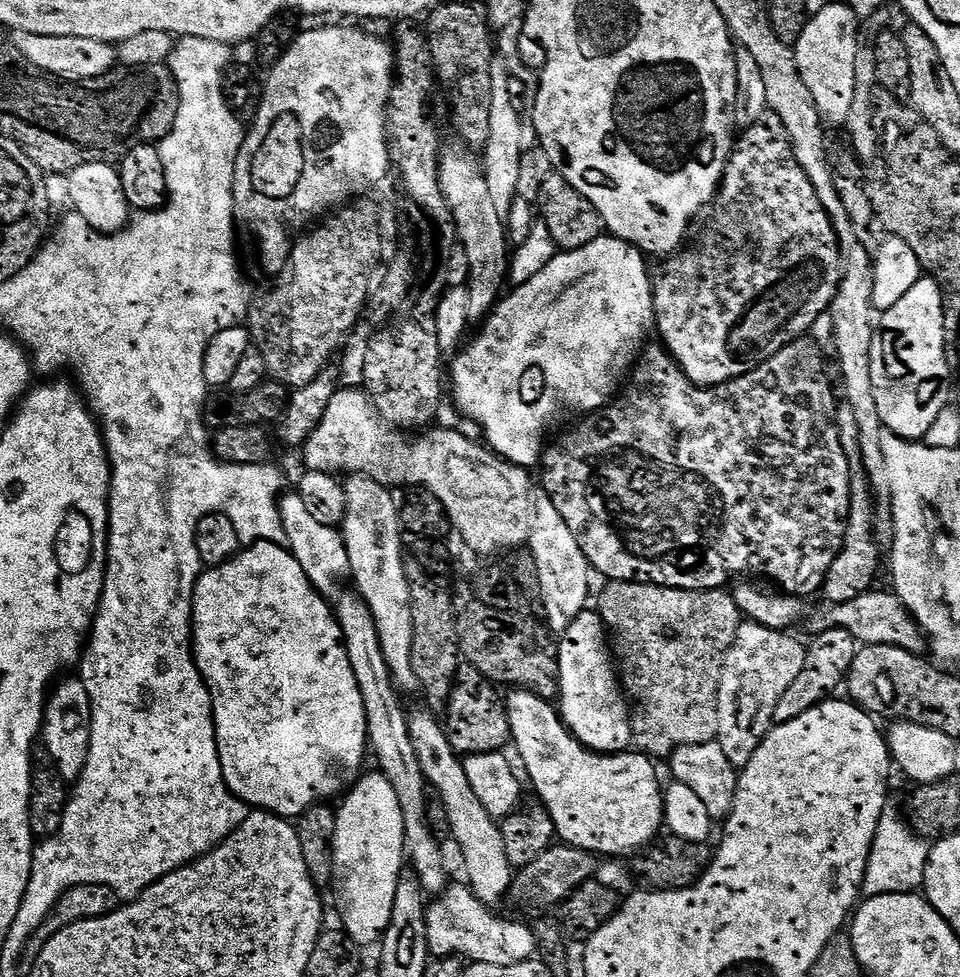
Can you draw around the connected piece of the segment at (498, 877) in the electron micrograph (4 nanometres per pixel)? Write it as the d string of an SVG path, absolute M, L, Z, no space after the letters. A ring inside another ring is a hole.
M431 711L411 713L408 730L414 744L416 757L422 766L422 774L429 785L442 798L448 811L450 836L456 839L458 847L464 851L464 868L468 871L467 883L474 895L484 904L496 906L503 896L509 895L514 879L514 869L508 863L506 850L502 842L499 823L478 802L470 781L466 779L464 761L450 746L441 721Z

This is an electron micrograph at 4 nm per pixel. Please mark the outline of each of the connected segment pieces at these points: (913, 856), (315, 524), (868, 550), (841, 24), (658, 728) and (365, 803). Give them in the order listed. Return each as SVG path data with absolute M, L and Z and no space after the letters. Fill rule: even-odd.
M895 806L885 808L878 822L870 858L864 871L863 895L869 897L903 892L915 893L923 885L929 851L929 841L912 831L912 825L908 823L901 809L899 812Z
M298 494L281 495L278 503L280 505L280 517L284 527L284 539L286 547L292 553L292 557L302 566L306 578L316 587L317 592L325 598L337 595L336 580L349 575L348 555L344 545L343 535L336 528L322 526L313 516L306 511L302 498Z
M846 402L837 403L834 417L838 438L842 450L850 466L850 510L848 511L848 525L844 531L844 548L834 558L834 566L824 579L822 589L823 599L829 604L842 604L858 598L864 592L873 591L876 571L880 568L882 549L873 539L873 496L872 485L868 482L868 475L862 462L862 454L858 450L858 422L854 419L854 410Z
M834 2L822 10L811 13L802 38L794 45L798 74L810 90L820 119L825 125L847 125L850 118L850 106L854 102L854 57L858 51L858 34L861 21L847 2Z
M612 582L608 589L600 596L598 611L604 619L604 627L610 637L610 648L614 653L615 663L618 665L618 676L622 681L622 687L630 701L632 713L632 738L637 749L643 750L649 757L671 757L675 748L682 746L694 746L695 744L711 744L718 737L718 686L720 685L720 665L724 662L724 655L734 642L742 623L742 615L735 604L733 593L728 590L712 588L708 592L695 592L694 590L682 590L681 588L663 588L653 584L625 584Z
M376 770L369 776L361 775L347 789L343 800L344 805L339 805L336 814L336 837L332 840L336 904L348 937L358 946L375 945L388 928L394 894L406 868L401 807L390 782Z

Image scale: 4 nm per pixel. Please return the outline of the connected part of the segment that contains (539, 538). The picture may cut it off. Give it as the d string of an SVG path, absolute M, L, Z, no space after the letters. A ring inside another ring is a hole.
M543 492L537 493L533 499L527 543L536 568L540 600L548 618L547 627L554 634L563 634L569 628L570 622L587 609L586 600L590 592L592 567L582 553L582 548L578 546L578 540L566 525L565 519Z

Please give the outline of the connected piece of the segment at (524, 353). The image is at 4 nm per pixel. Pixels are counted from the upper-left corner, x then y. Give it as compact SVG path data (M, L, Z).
M601 234L598 239L590 241L586 246L582 246L581 248L569 248L567 250L560 250L555 253L555 256L550 262L547 262L546 266L542 266L540 270L537 272L531 273L527 277L529 279L525 282L525 284L520 284L517 286L516 289L513 290L512 293L509 294L508 297L505 298L504 301L497 303L495 307L496 308L492 312L492 317L489 318L488 321L484 324L484 329L481 330L480 333L477 334L476 337L473 338L472 341L469 342L468 345L465 343L463 347L459 349L451 357L450 360L450 384L452 380L452 400L454 403L456 403L456 408L458 411L461 412L464 416L469 416L470 419L473 420L474 423L477 424L478 427L481 428L482 431L484 431L484 437L482 437L483 443L487 445L491 451L495 452L497 456L500 457L501 460L506 460L510 464L516 465L518 468L523 468L525 470L532 470L532 467L539 465L541 463L544 450L546 447L546 439L544 440L544 435L547 434L548 431L551 430L551 428L556 428L559 426L559 424L567 425L569 421L568 419L571 418L571 416L576 416L575 418L583 418L593 412L600 411L601 408L604 407L605 404L609 403L621 391L622 385L625 383L626 377L631 373L632 371L632 365L635 364L637 356L640 355L640 349L645 347L646 341L649 339L648 336L648 328L649 332L650 329L653 327L654 324L654 313L652 310L652 286L654 283L653 277L650 275L648 277L648 272L646 269L644 269L644 260L645 257L641 255L639 251L633 245L628 244L625 242L625 240L617 240L615 236L611 234Z

